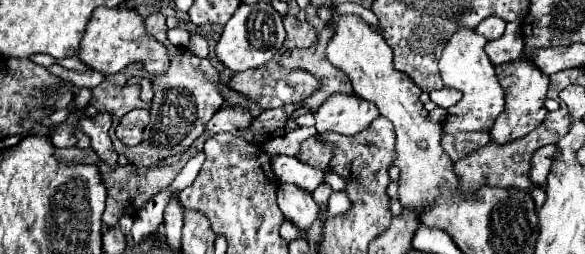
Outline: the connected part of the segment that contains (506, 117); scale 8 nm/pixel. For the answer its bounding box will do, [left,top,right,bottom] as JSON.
[490,59,548,145]

